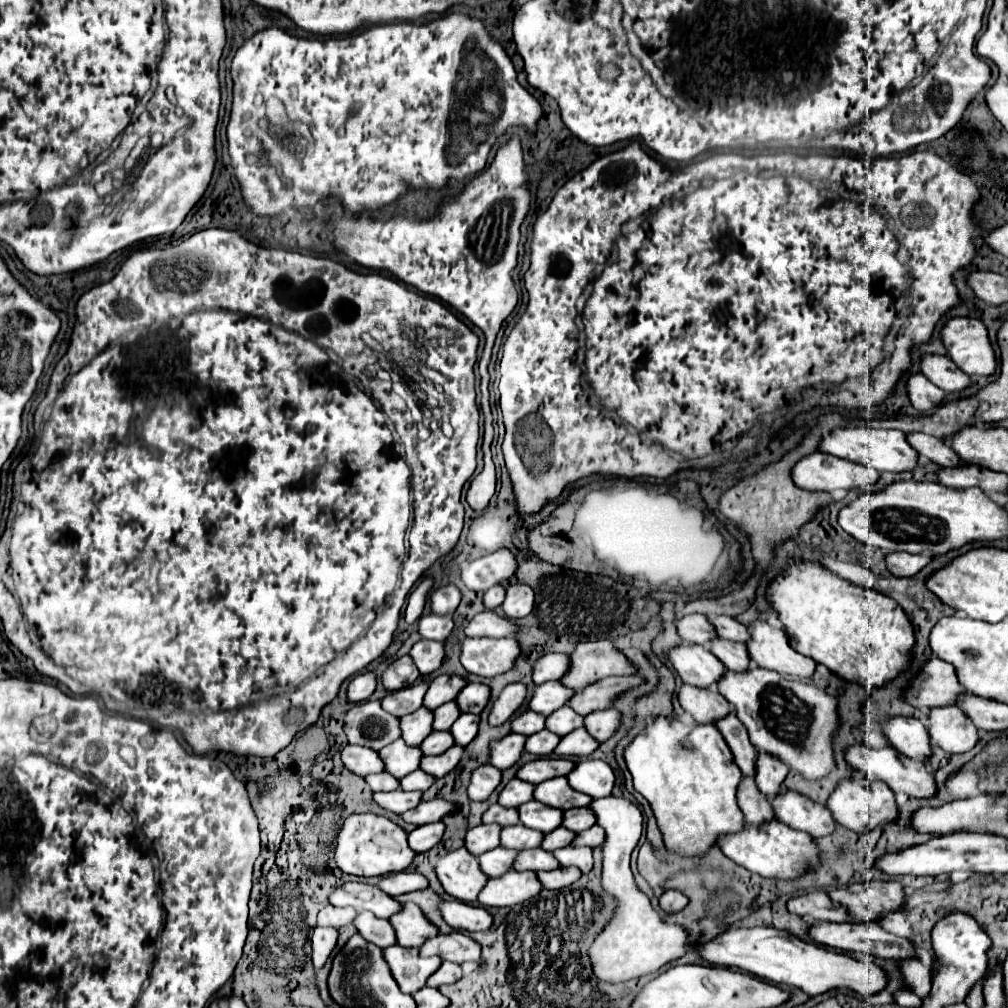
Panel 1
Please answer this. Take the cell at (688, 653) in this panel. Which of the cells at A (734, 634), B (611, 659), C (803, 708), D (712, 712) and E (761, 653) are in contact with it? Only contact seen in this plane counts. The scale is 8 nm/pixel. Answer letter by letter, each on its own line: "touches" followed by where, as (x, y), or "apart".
A: apart
B: apart
C: touches (719, 677)
D: touches (700, 685)
E: apart

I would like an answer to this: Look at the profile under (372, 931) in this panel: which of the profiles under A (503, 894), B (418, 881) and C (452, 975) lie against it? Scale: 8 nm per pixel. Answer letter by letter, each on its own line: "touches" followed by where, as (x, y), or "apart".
A: apart
B: apart
C: apart

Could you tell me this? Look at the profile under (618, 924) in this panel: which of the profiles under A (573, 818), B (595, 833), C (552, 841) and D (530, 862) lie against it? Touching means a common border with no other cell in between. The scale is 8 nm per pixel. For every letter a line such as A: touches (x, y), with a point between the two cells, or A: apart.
A: touches (592, 813)
B: touches (602, 831)
C: apart
D: apart

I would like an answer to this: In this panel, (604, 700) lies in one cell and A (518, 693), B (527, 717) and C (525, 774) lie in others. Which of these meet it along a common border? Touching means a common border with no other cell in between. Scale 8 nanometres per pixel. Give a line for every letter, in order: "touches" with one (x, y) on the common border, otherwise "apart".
A: apart
B: apart
C: apart

